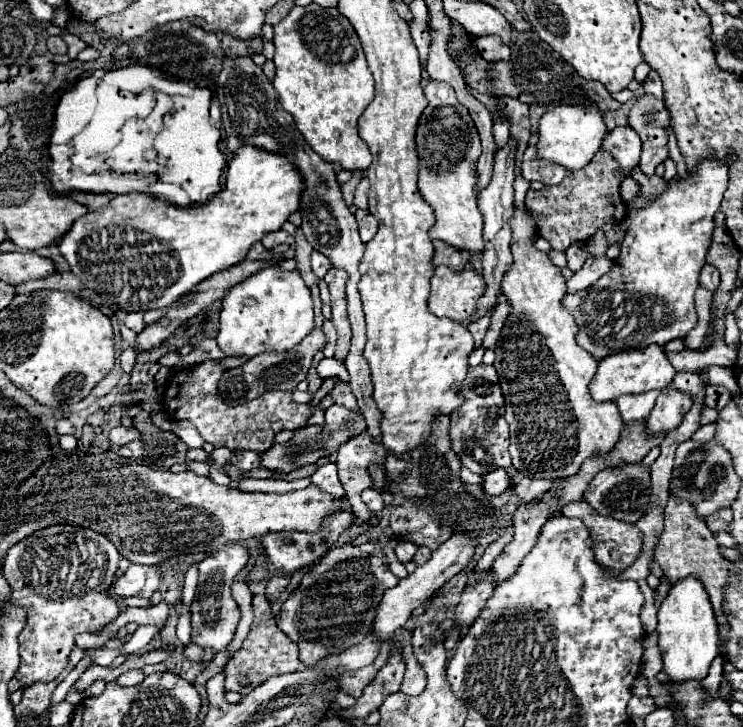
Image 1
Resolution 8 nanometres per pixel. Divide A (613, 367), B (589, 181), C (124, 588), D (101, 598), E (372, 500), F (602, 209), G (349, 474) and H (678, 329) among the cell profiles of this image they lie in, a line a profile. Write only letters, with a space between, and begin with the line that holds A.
A
B F
C
D
E
G
H

